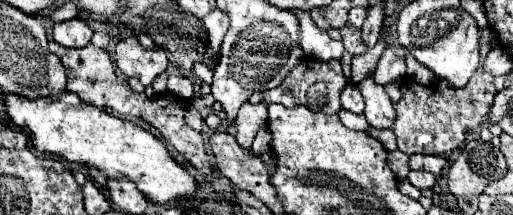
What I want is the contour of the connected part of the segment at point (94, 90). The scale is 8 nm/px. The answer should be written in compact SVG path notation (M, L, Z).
M50 40L50 52L54 52L60 62L66 66L68 70L68 84L66 90L74 92L82 102L94 104L98 108L106 108L112 110L116 114L126 114L126 116L138 116L144 122L148 122L150 126L154 126L164 140L172 142L172 146L182 152L188 162L192 162L198 170L202 170L204 174L210 174L210 162L206 156L206 148L204 148L204 138L200 132L196 132L194 128L190 128L184 122L184 108L186 108L186 100L178 98L176 94L156 94L156 98L148 98L146 94L136 94L130 90L128 82L116 76L116 68L108 56L106 50L96 48L94 44L88 44L86 48L62 48L60 44L56 44L54 40Z

